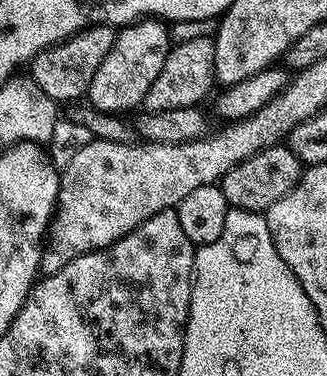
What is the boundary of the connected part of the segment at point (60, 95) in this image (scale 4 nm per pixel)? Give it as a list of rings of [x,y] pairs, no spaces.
[[[109,24],[92,25],[65,41],[59,41],[56,45],[47,45],[38,56],[32,58],[31,77],[54,102],[79,102],[88,92],[90,79],[94,79],[94,71],[98,71],[98,66],[102,64],[102,59],[106,59],[110,47],[114,47],[116,35],[117,30]]]

